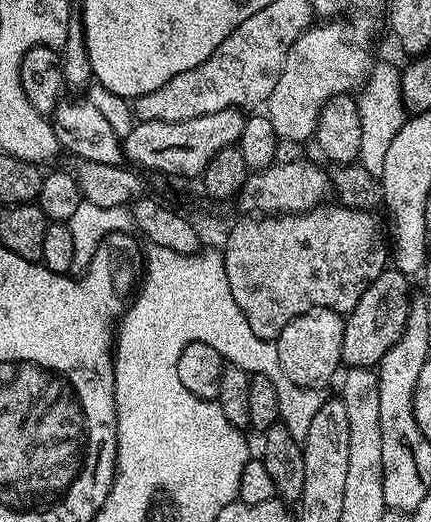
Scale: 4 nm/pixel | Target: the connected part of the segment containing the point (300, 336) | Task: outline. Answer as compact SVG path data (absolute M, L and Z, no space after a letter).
M313 309L300 314L276 338L276 352L284 375L292 383L307 387L322 387L322 384L342 365L342 344L346 322L343 314L331 309Z

